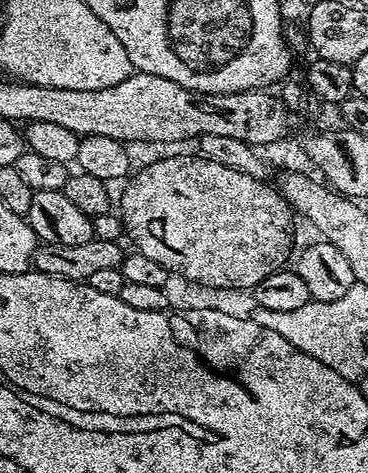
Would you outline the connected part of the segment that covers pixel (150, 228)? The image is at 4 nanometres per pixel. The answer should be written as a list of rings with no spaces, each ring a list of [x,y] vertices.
[[[177,154],[165,160],[154,160],[145,168],[131,173],[130,179],[123,185],[124,193],[118,196],[118,215],[123,220],[127,239],[132,239],[131,247],[158,262],[158,266],[165,268],[169,274],[176,275],[177,272],[208,288],[252,290],[270,274],[281,271],[287,265],[284,263],[288,255],[289,260],[293,255],[294,213],[283,194],[270,185],[258,178],[250,178],[250,174],[230,170],[230,166],[218,166],[218,162]]]

